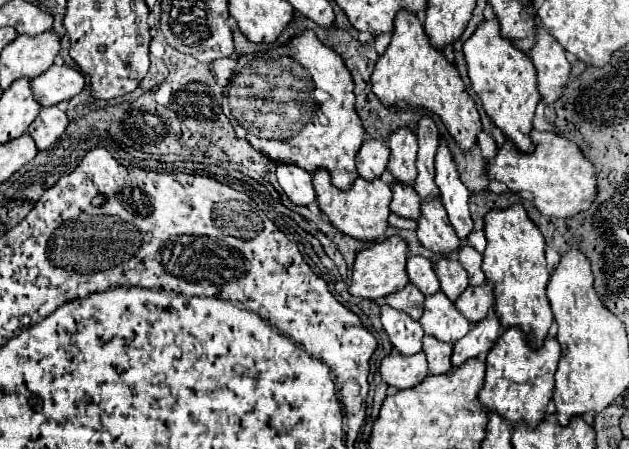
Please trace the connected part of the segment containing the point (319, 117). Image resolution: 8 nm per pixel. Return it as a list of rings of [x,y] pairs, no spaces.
[[[310,29],[282,45],[282,53],[298,61],[298,69],[306,73],[306,89],[310,89],[310,93],[318,89],[318,93],[330,93],[330,97],[302,97],[302,101],[310,105],[310,117],[306,117],[306,125],[302,125],[294,137],[286,137],[286,141],[270,141],[270,137],[254,137],[254,133],[246,133],[246,141],[276,163],[298,165],[308,173],[326,169],[332,185],[346,191],[358,177],[354,159],[364,141],[364,129],[354,109],[354,81],[346,71],[342,57],[338,57],[338,53],[334,53],[330,47],[322,45]]]

